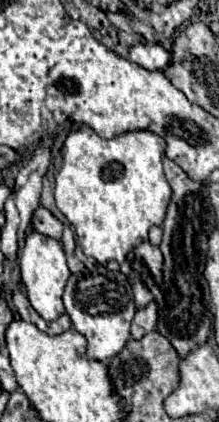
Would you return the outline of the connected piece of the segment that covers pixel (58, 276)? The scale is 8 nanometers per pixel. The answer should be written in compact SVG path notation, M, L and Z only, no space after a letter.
M32 231L26 237L26 245L20 257L20 277L28 289L28 297L32 307L38 311L38 315L46 321L54 321L64 313L64 305L62 305L62 291L64 285L70 277L70 269L66 265L66 255L62 249L62 243L42 235L38 231Z

